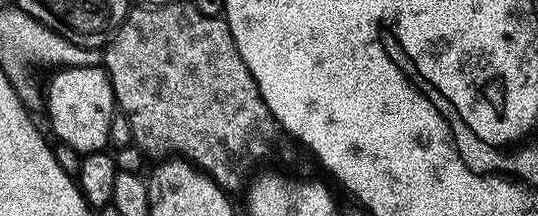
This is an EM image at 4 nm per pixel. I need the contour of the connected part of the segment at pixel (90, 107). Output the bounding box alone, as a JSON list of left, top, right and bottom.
[44,65,119,155]

